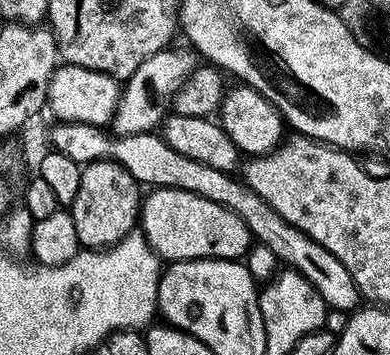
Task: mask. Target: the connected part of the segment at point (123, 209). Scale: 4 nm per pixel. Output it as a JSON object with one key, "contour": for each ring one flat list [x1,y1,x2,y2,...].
{"contour":[[104,158,87,163,81,169,82,180,74,195,70,213,74,229,78,232,81,247,106,250,109,246,125,241,138,226,138,213,142,205,142,190,134,176,115,161]]}

